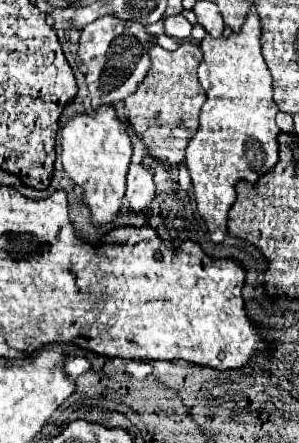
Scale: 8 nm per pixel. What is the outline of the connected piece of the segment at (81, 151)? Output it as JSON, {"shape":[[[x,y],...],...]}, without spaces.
{"shape":[[[104,106],[92,116],[78,114],[62,128],[62,168],[66,176],[82,188],[84,204],[90,208],[94,226],[112,222],[122,210],[130,156],[130,136],[122,132],[122,120],[118,118],[114,106]]]}

